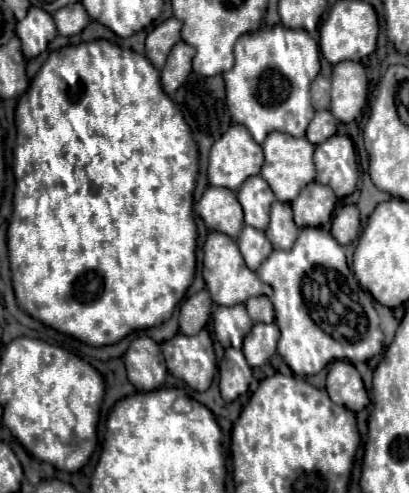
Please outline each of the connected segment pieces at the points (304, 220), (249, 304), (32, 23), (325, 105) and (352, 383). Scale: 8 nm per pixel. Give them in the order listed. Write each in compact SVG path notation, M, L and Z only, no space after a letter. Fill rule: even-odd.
M309 183L291 203L297 227L327 227L337 197L321 183Z
M255 295L255 297L249 297L245 301L245 307L249 311L249 317L253 319L253 323L273 323L275 321L275 315L273 315L273 303L269 297L265 295Z
M31 7L25 15L25 19L21 19L17 23L17 37L23 43L23 55L27 59L33 59L37 55L41 55L43 51L47 51L47 45L51 39L55 39L57 29L55 29L55 21L47 11L41 11L39 7Z
M317 75L317 79L313 79L311 83L311 97L313 97L313 107L317 111L329 109L329 79Z
M337 361L329 365L327 393L333 403L345 405L355 413L369 405L369 395L365 391L361 375L349 361Z

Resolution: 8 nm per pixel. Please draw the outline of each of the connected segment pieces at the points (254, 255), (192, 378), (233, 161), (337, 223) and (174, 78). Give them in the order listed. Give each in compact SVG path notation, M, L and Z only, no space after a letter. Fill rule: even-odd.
M249 225L243 227L243 231L237 239L237 245L239 245L239 251L251 271L255 271L261 265L261 261L273 251L265 233L255 227L249 227Z
M205 329L197 335L177 333L161 343L167 369L195 391L207 391L215 375L215 351Z
M233 125L211 147L211 153L209 153L209 169L207 169L207 173L209 173L209 185L237 191L247 177L259 175L261 165L263 165L261 145L253 141L253 137L249 135L249 131L243 125Z
M341 205L333 215L333 227L331 235L341 245L349 245L359 237L359 211L355 205Z
M179 41L177 47L173 47L173 51L169 53L169 59L161 69L161 85L167 95L173 95L191 73L193 55L195 55L195 49L189 47L185 41Z

